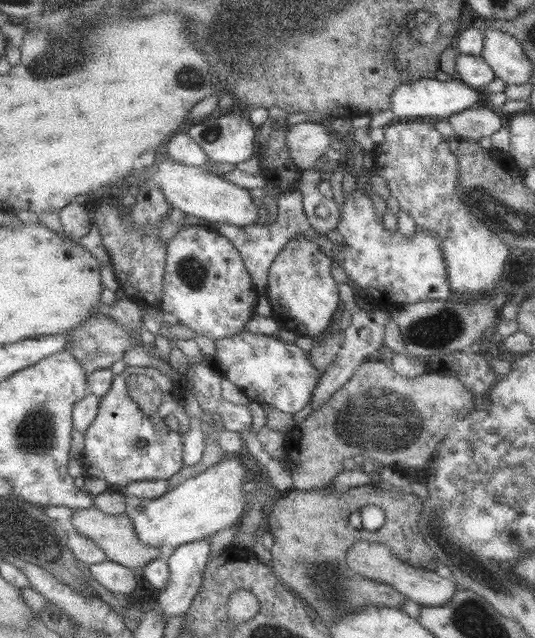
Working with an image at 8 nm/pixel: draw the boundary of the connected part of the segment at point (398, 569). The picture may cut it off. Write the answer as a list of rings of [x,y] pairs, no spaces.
[[[355,541],[355,545],[351,545],[351,553],[347,553],[347,565],[353,573],[390,585],[397,593],[421,606],[443,605],[457,591],[457,585],[453,580],[441,577],[433,570],[413,567],[407,562],[398,560],[386,545],[377,545],[377,543],[371,545],[367,541]]]

